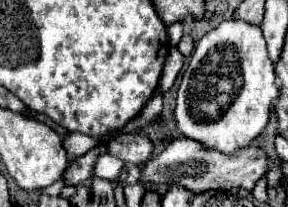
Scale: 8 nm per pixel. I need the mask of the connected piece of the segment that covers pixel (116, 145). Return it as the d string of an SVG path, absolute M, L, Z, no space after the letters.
M121 134L109 142L109 154L123 160L125 164L143 164L151 158L153 144L147 136L141 134Z

